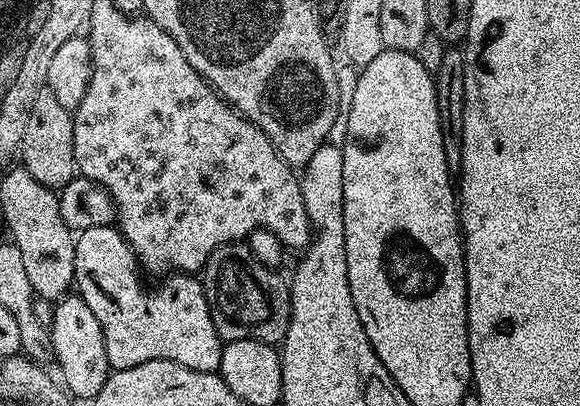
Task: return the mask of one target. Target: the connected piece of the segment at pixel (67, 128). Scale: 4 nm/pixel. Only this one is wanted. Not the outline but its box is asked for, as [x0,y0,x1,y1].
[18,91,78,190]

